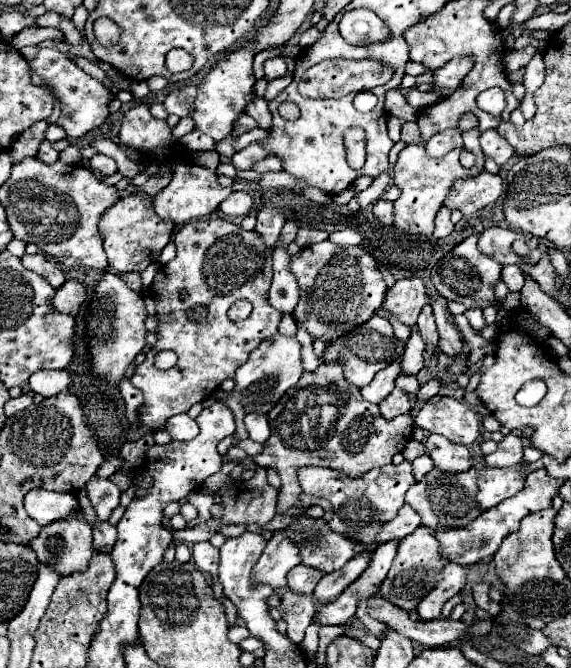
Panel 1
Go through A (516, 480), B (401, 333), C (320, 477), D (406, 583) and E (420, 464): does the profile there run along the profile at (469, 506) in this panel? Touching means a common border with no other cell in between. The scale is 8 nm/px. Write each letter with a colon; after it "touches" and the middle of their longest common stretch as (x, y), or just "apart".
A: touches (478, 491)
B: apart
C: touches (407, 490)
D: touches (428, 526)
E: touches (425, 474)

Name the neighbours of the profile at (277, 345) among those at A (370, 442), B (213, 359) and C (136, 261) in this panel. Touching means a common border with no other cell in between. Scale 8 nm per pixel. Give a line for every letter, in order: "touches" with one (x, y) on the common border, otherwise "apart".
A: touches (286, 392)
B: touches (251, 351)
C: apart

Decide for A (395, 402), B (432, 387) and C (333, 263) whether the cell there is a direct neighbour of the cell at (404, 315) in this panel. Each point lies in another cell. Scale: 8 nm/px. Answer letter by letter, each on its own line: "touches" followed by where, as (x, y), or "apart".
A: apart
B: apart
C: touches (384, 297)

